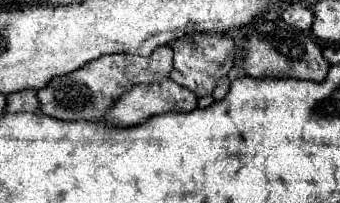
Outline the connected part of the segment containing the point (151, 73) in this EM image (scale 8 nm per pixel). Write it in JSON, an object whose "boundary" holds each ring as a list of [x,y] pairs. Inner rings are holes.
{"boundary":[[[159,46],[151,56],[129,56],[129,54],[111,54],[111,56],[101,56],[101,58],[97,58],[97,60],[93,60],[93,62],[89,62],[89,64],[85,64],[83,68],[79,68],[79,70],[75,70],[75,72],[71,72],[71,74],[63,74],[63,76],[57,76],[57,78],[53,78],[45,88],[41,88],[41,90],[37,90],[37,98],[39,98],[39,104],[41,104],[41,112],[43,114],[47,114],[47,116],[53,116],[53,118],[59,118],[59,120],[79,120],[79,118],[83,118],[83,120],[99,120],[119,98],[121,98],[121,94],[125,94],[127,90],[131,90],[133,86],[137,86],[137,84],[133,84],[133,82],[141,82],[141,84],[151,84],[151,82],[161,82],[161,80],[165,80],[165,78],[169,78],[169,72],[173,70],[173,50],[169,48],[169,46]]]}

